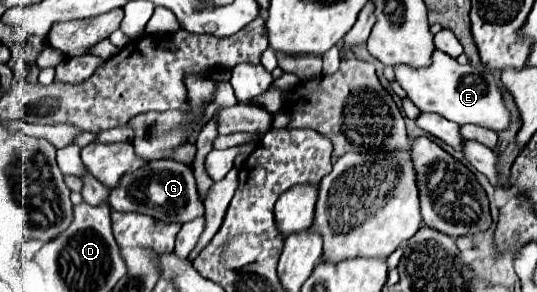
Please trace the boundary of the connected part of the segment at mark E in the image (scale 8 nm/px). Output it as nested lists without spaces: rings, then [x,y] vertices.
[[[434,50],[432,64],[428,68],[394,66],[398,84],[404,88],[408,98],[422,112],[436,112],[456,124],[480,124],[490,130],[504,130],[510,124],[510,112],[502,104],[498,82],[488,70],[472,68],[470,64],[460,66],[452,56]]]

